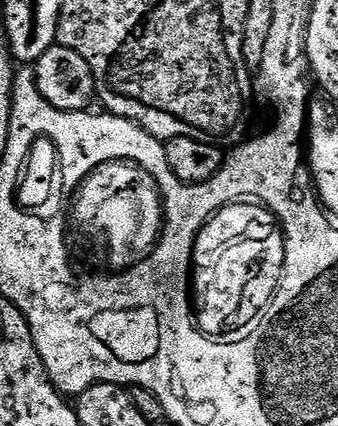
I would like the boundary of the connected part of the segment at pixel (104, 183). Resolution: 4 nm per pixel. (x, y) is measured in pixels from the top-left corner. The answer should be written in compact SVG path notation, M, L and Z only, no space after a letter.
M123 162L97 168L89 172L81 184L77 184L77 196L73 196L65 209L61 210L67 229L67 242L63 252L65 256L77 258L78 269L118 272L137 268L143 258L156 257L156 243L164 228L162 208L158 184L144 169L135 171L126 167Z

